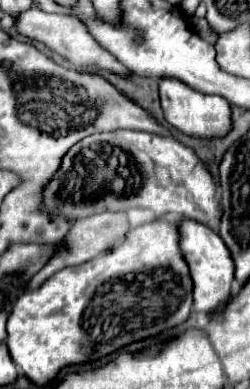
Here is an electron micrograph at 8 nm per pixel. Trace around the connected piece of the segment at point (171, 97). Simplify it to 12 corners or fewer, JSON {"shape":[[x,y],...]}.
{"shape":[[161,79],[161,107],[177,131],[221,139],[233,129],[219,95]]}

